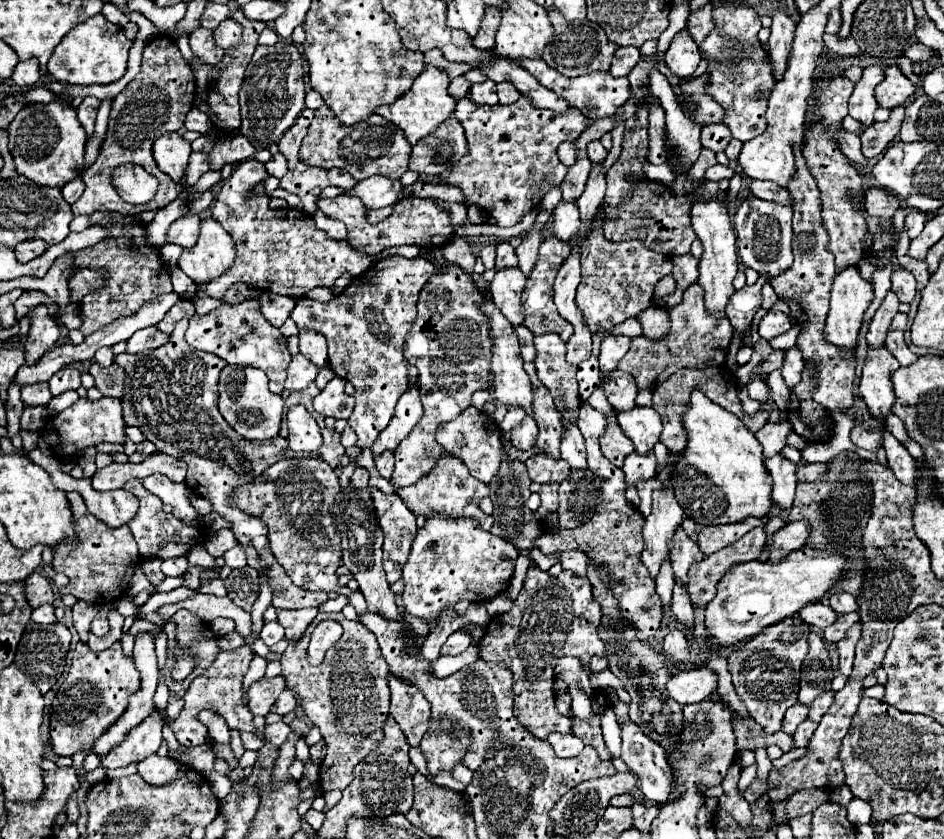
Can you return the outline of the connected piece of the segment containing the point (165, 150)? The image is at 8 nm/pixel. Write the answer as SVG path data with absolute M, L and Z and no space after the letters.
M176 132L166 134L154 142L154 160L162 172L166 172L180 186L186 178L186 166L190 158L190 142Z

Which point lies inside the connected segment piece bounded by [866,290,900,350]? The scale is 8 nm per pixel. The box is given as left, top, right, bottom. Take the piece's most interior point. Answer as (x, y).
(879, 326)

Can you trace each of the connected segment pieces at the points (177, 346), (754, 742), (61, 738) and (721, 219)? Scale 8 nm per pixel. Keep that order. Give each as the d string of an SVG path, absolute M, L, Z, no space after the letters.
M182 318L176 324L170 342L156 350L114 356L114 362L126 372L126 394L122 396L124 422L126 426L140 428L144 438L150 440L160 452L184 460L188 466L186 484L192 488L192 492L212 502L212 508L232 524L232 532L238 542L252 544L258 550L262 566L270 576L270 586L274 594L272 602L276 608L318 608L328 600L328 594L308 592L294 586L286 570L276 562L270 550L266 524L229 505L238 486L248 484L276 460L288 458L292 454L286 444L286 432L282 434L282 448L274 444L248 444L246 440L234 440L234 432L230 432L230 426L216 408L218 376L226 362L214 354L190 348L184 340L186 326L188 320Z
M732 712L732 726L734 726L734 734L736 734L738 752L754 750L754 748L768 748L770 744L780 746L784 752L794 748L792 736L788 736L784 732L768 734L768 732L764 732L762 726L758 726L758 722L752 716L744 718L738 712Z
M78 642L74 648L74 658L70 666L70 674L64 684L58 688L56 698L52 702L50 714L50 744L58 756L74 756L76 752L90 752L94 742L126 712L128 698L140 688L140 672L134 666L134 656L126 656L120 642L114 642L110 648L102 652L92 652L86 642Z
M694 202L692 208L692 228L704 244L704 254L700 258L700 278L698 284L704 288L704 306L710 314L724 312L730 296L736 292L732 280L738 272L738 252L736 252L736 236L732 230L732 220L722 202Z

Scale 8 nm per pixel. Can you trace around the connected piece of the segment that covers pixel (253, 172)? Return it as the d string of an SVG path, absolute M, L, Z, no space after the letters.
M254 158L244 160L236 166L216 196L212 218L218 220L228 234L232 234L236 244L236 264L230 268L230 272L210 280L206 286L208 296L222 298L232 284L244 282L264 292L300 298L316 286L332 286L344 272L360 276L370 268L370 264L380 259L380 255L366 256L350 248L350 244L334 242L326 236L326 232L318 230L312 216L306 216L302 210L272 210L266 206L266 196L254 192L254 188L266 176L268 172L262 162Z

